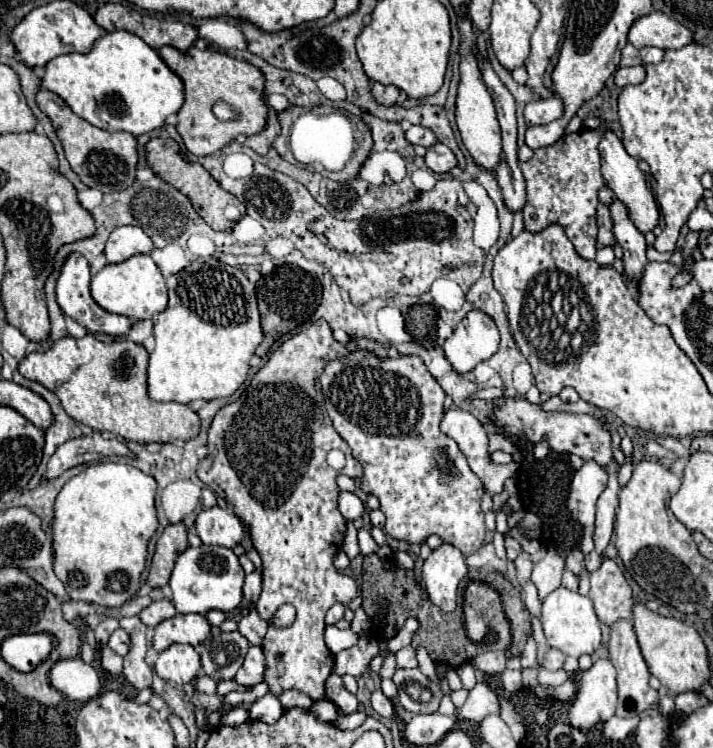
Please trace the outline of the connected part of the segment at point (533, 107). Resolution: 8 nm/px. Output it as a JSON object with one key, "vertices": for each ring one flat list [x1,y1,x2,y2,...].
{"vertices":[[556,96,546,98,546,100,534,100,534,102,526,104,526,108,524,108,526,126,550,124,552,120,556,120,560,116,562,116,562,102]]}

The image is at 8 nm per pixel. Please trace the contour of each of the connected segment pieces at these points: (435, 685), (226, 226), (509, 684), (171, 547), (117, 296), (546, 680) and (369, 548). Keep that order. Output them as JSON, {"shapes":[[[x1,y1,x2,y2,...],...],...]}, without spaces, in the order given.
{"shapes":[[[396,668,394,684,398,688,398,702,404,710,412,714,434,714,438,712,444,690,440,680,430,680,420,672,420,668,404,670]],[[152,138,146,144,146,162,154,170,158,178,178,188,182,194,186,194,194,206,194,210,202,216,202,220,214,228,214,230,230,230,244,214,246,208,240,200,236,200,230,192,222,190,220,184,196,162,186,162,186,158,180,154,180,148,170,138]],[[504,670,502,672,502,684,506,692,516,692,522,688,522,674,520,670]],[[178,522,178,524,166,526,162,536,156,542,156,550,154,550,154,558,152,558,152,566,146,582,152,588,162,588,164,584,168,584,174,560,180,554,180,550,184,552,186,548,188,548,188,542,186,542,184,524]],[[148,254,132,256,120,264,108,264,104,266,90,284,92,298,108,312,128,316,130,320,148,320,168,306,168,294,166,294,166,280,156,266,156,262]],[[542,668,538,670,538,683,551,687,558,687,563,684,569,676,570,673,564,669,552,672]],[[360,528,360,530,358,530,358,544,360,544,360,552,362,552,364,556,378,550,378,544,374,542,374,538,370,536,370,532,368,532,366,528]]]}

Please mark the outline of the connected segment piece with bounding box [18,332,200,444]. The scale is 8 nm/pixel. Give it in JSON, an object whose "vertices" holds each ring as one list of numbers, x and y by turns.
{"vertices":[[94,334,84,338,60,338,46,352,28,354,18,370,24,378,40,382,54,392,62,408,76,422,96,432,112,432,124,442,176,442,190,440,200,430,200,418,194,410,178,402,154,402,146,392,148,352,130,340,102,342]]}

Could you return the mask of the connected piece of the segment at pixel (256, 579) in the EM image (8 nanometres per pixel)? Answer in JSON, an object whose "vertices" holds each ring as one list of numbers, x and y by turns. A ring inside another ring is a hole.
{"vertices":[[254,570,252,574,246,574,244,578,244,598,254,604,256,598,260,596,260,588,262,588,262,582,260,582,260,572]]}

